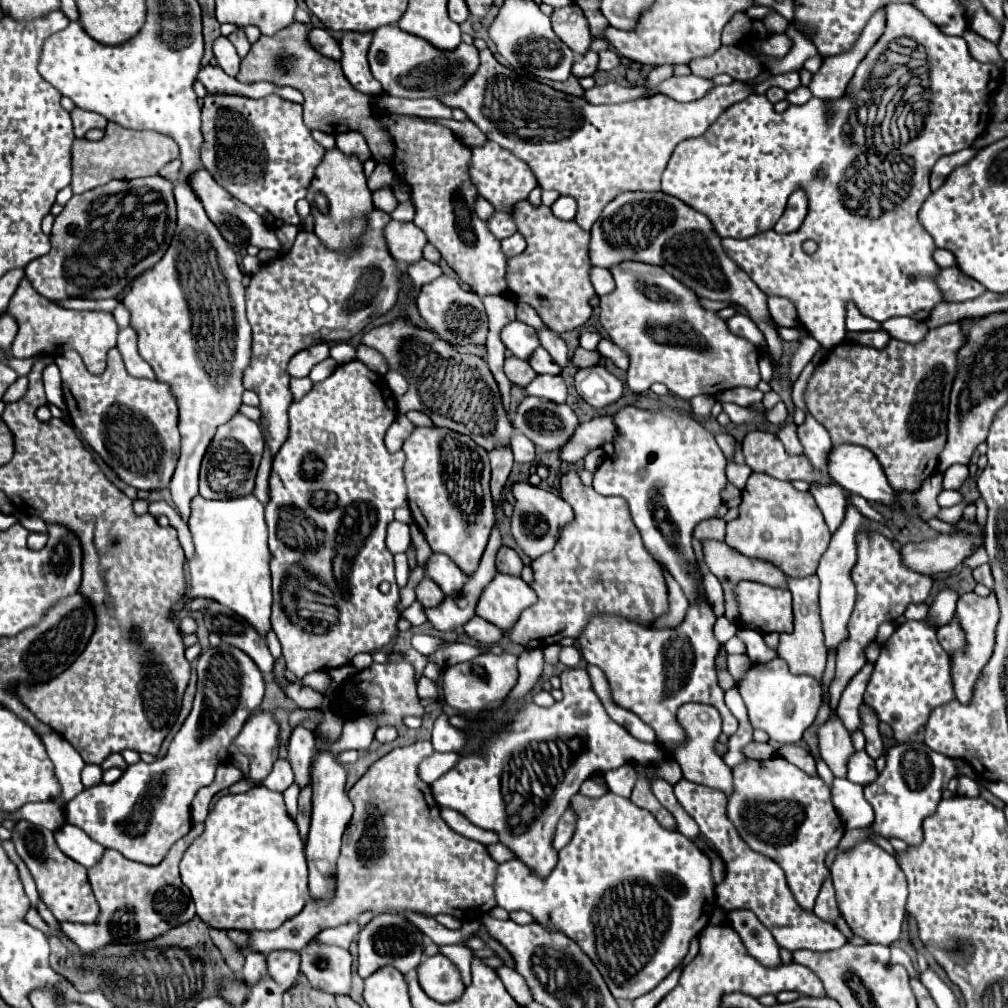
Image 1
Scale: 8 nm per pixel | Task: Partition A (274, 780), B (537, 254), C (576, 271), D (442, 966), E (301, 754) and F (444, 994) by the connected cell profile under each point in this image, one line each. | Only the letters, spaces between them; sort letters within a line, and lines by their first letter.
A
B C
D F
E

